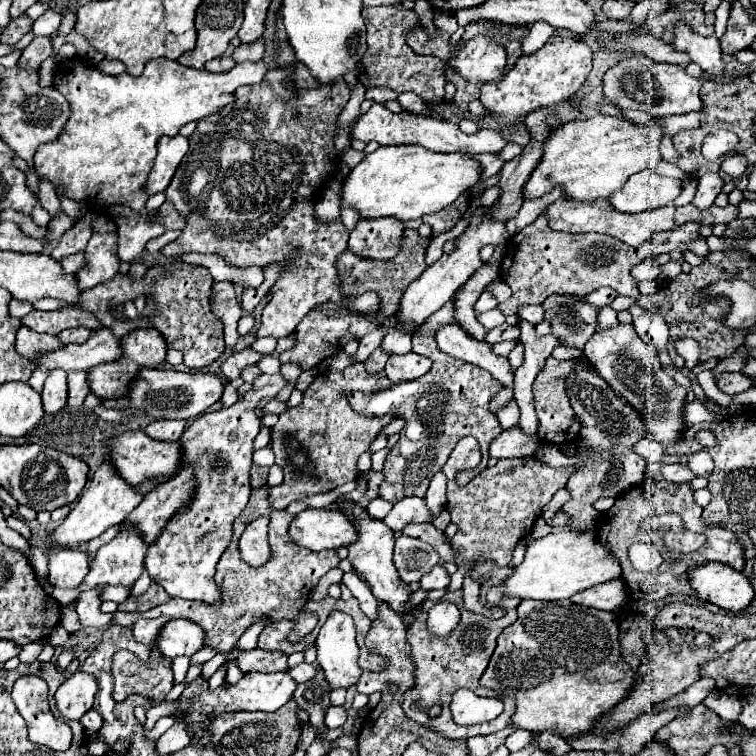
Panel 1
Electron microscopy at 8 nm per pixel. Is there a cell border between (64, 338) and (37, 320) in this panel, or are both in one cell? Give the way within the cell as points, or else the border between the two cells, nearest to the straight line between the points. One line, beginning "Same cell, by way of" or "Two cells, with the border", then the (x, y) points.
Two cells, with the border (56, 335), (60, 334), (63, 330), (66, 330), (67, 328), (85, 327), (90, 328), (92, 331), (94, 331)

